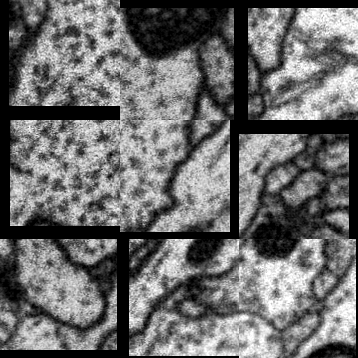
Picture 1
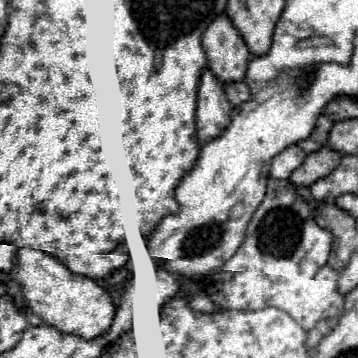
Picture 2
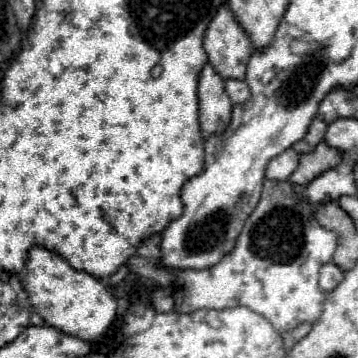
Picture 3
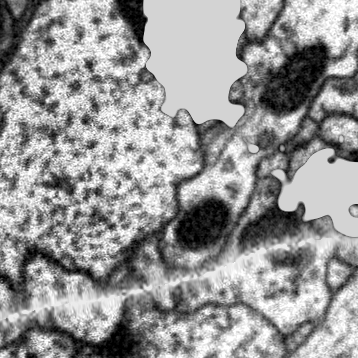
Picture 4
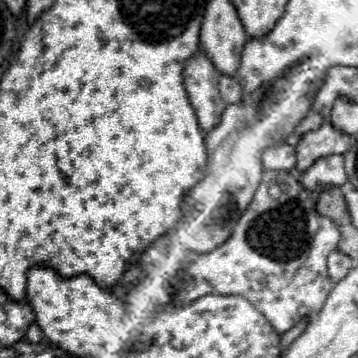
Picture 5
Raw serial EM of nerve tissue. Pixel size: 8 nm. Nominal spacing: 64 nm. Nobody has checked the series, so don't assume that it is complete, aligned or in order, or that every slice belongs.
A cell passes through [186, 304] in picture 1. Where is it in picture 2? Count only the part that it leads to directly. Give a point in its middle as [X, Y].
[202, 302]

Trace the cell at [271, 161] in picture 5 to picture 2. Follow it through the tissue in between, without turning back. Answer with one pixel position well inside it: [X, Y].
[284, 165]

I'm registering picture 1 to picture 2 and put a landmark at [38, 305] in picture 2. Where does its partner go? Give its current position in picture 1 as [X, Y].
[35, 295]

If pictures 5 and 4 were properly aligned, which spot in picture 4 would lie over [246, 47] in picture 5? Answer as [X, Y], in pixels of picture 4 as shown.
[244, 41]

